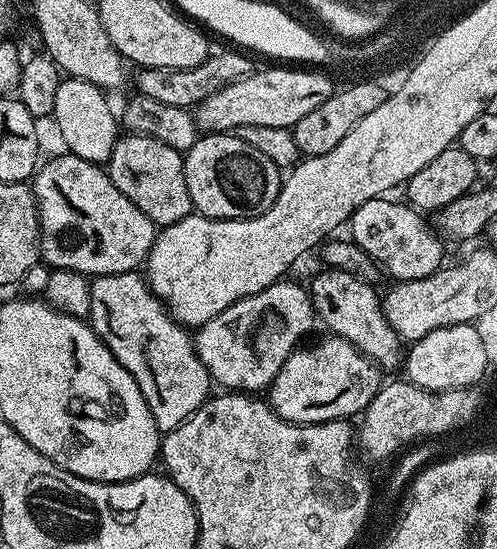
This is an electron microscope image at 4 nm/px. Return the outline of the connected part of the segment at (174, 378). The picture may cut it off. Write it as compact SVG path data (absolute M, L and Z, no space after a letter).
M138 271L95 275L90 279L90 292L90 327L140 385L159 432L176 429L212 395L211 375L197 355L195 336L173 319Z

